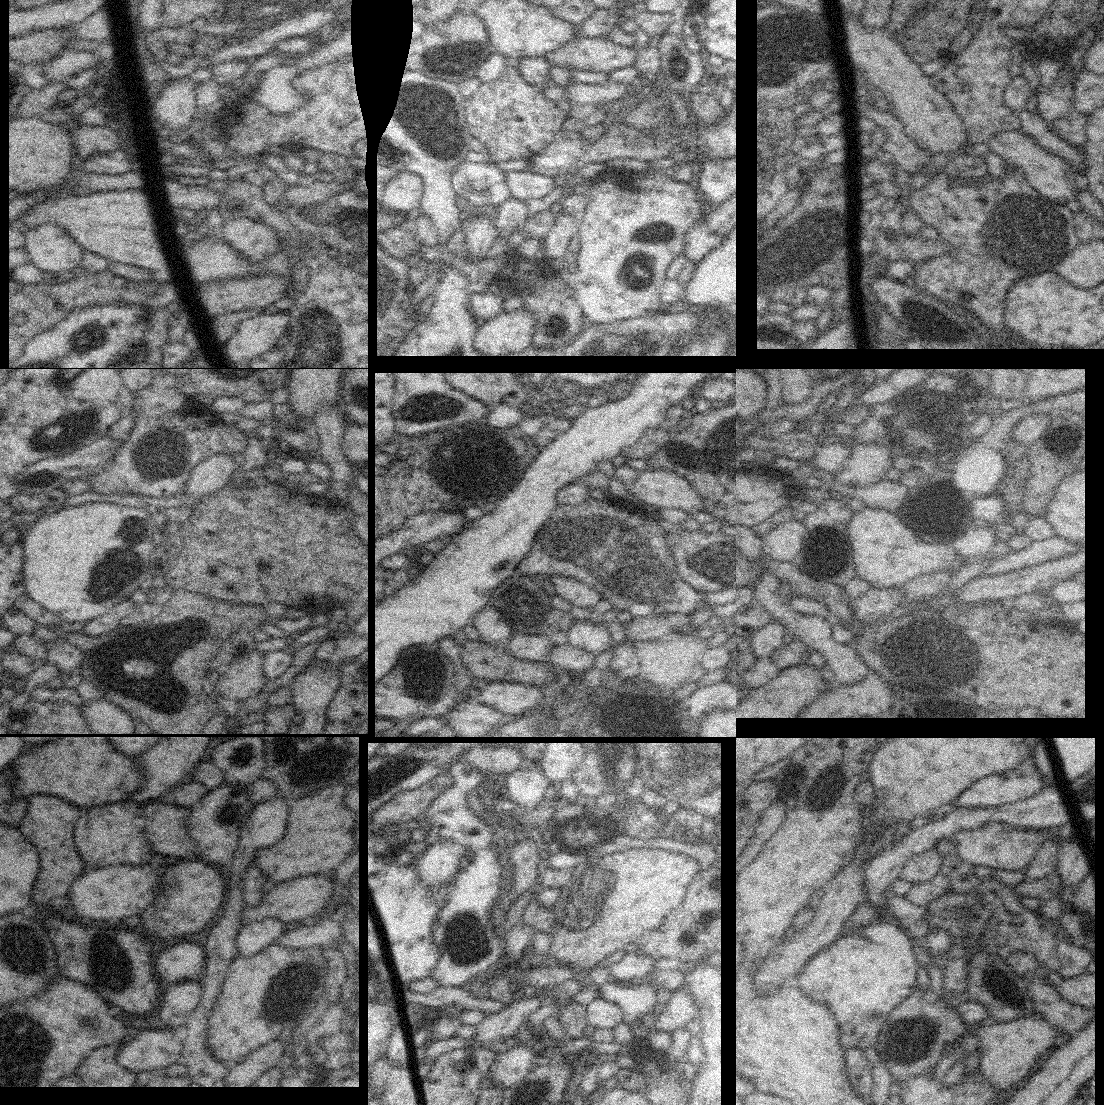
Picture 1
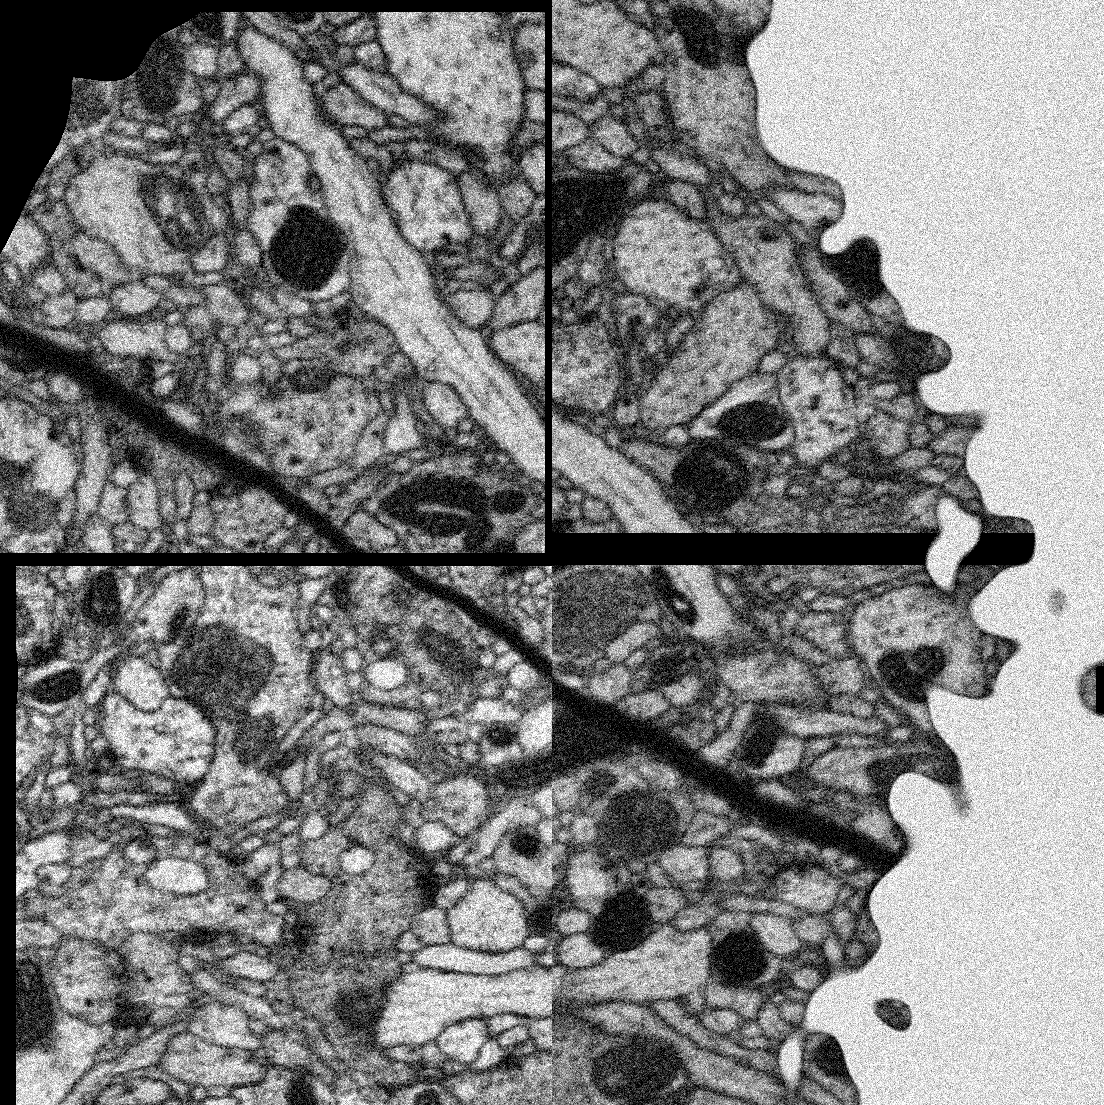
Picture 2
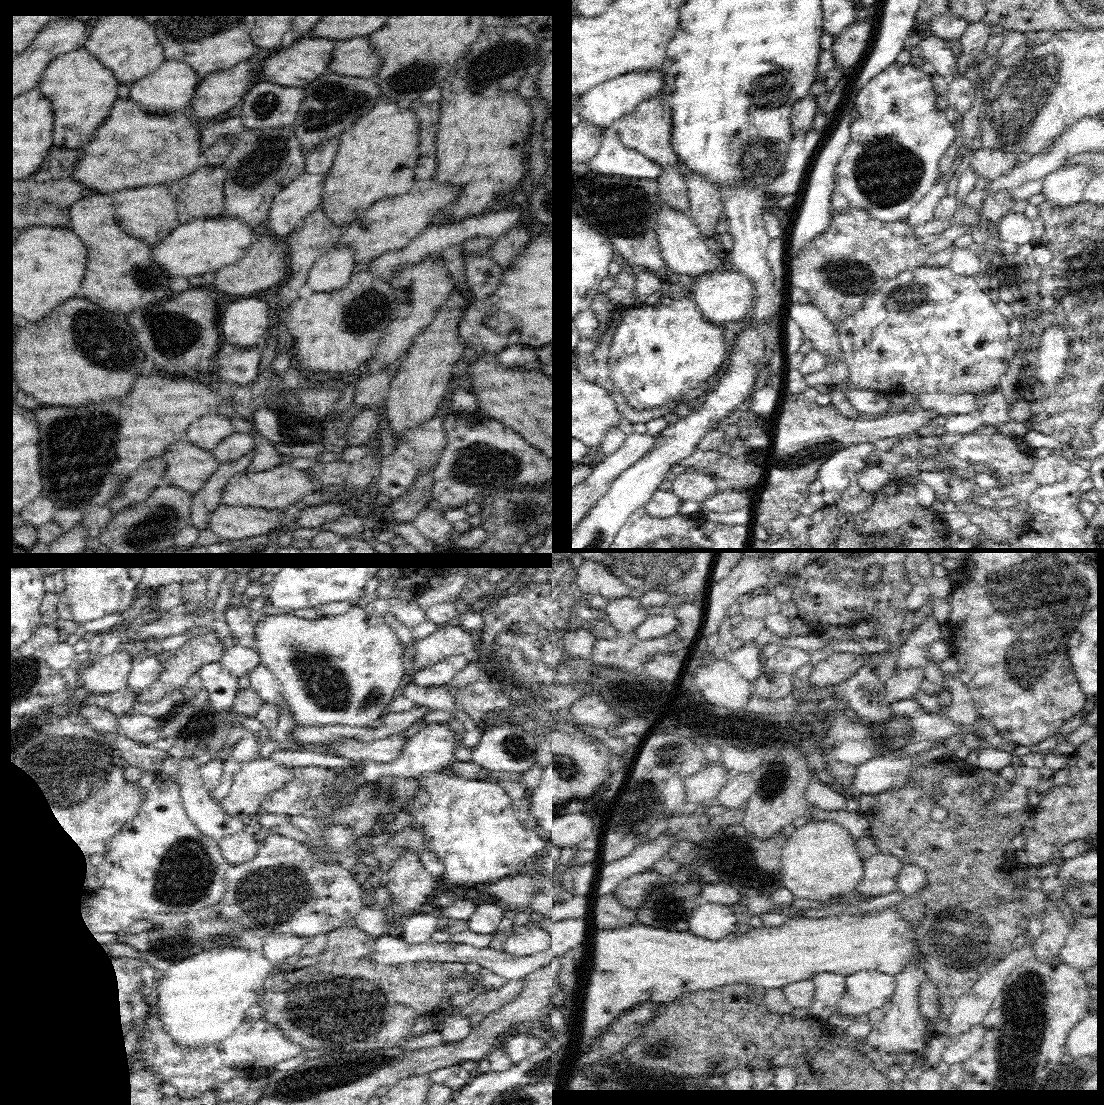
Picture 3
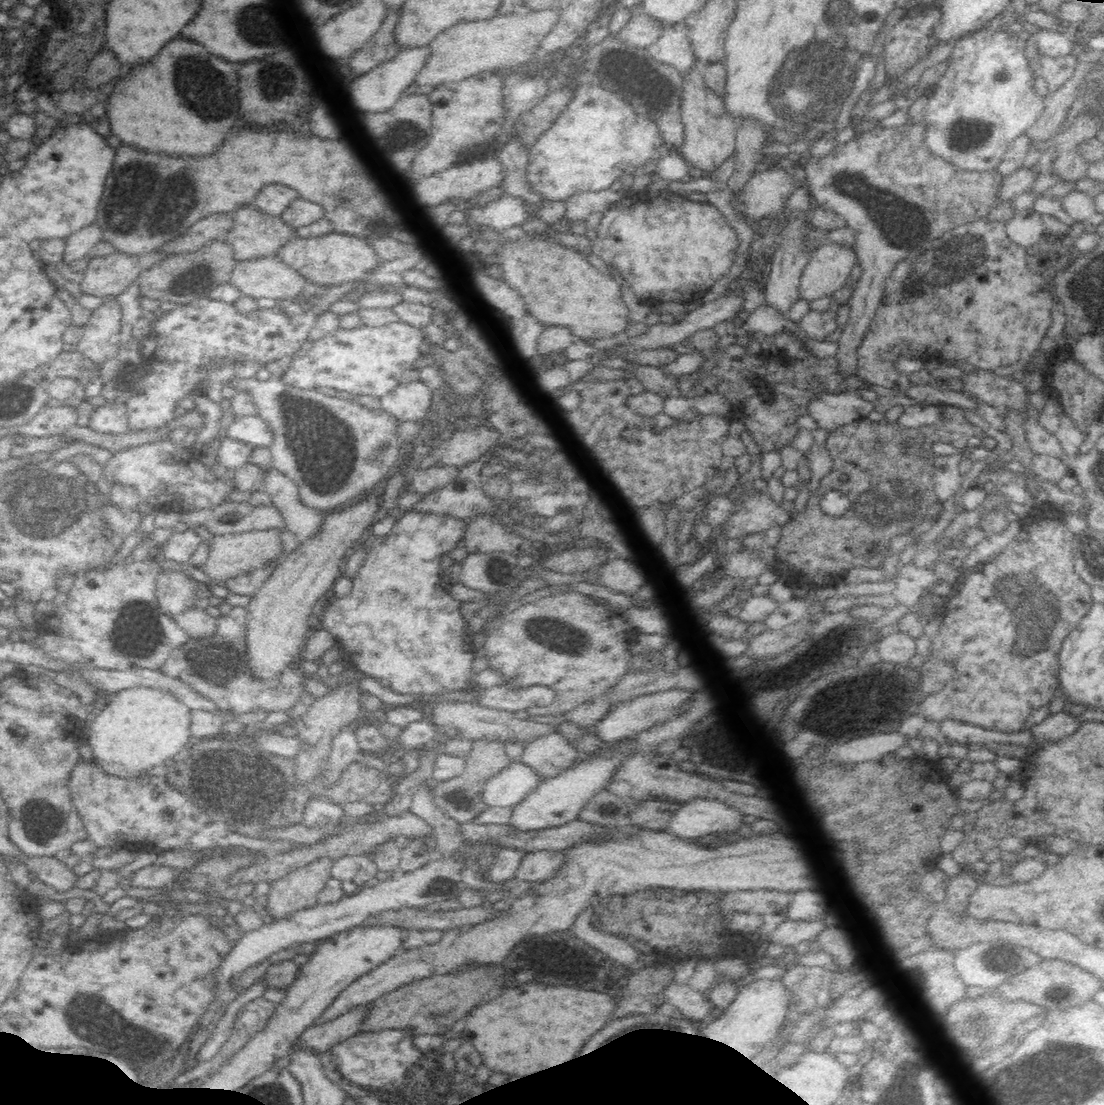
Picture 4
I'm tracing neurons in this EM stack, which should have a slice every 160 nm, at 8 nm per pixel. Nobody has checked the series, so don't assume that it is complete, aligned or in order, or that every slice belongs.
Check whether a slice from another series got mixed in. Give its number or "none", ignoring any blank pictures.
none

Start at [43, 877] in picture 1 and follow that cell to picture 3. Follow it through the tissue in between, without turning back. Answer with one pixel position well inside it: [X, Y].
[121, 276]

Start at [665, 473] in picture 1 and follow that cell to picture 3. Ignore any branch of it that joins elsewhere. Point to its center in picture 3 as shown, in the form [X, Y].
[695, 486]

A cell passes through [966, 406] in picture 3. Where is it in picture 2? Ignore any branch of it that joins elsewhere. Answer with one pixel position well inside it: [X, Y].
[371, 446]

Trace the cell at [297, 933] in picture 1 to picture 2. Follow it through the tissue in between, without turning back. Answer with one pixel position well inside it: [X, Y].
[822, 217]

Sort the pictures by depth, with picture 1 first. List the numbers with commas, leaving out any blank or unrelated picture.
1, 2, 3, 4

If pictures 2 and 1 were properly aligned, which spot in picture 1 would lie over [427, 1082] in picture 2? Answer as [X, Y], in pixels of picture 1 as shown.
[97, 304]

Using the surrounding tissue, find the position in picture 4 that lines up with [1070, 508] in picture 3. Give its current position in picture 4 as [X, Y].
[1062, 496]

